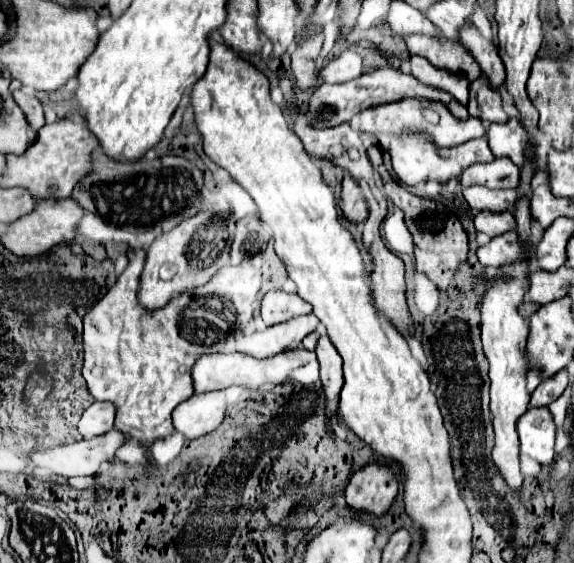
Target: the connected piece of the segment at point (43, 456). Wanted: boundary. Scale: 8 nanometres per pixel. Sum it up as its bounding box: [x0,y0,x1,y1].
[31,429,127,477]

